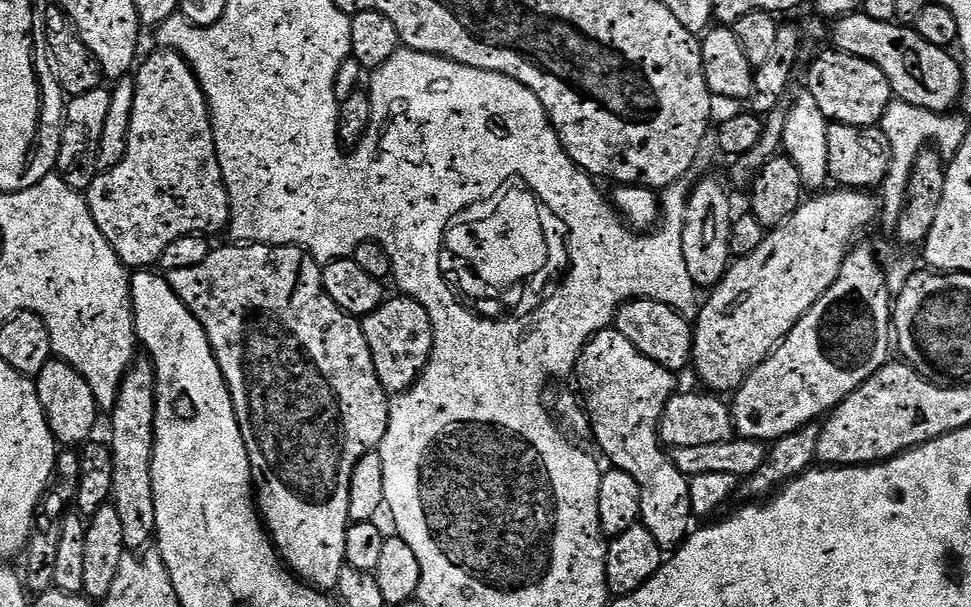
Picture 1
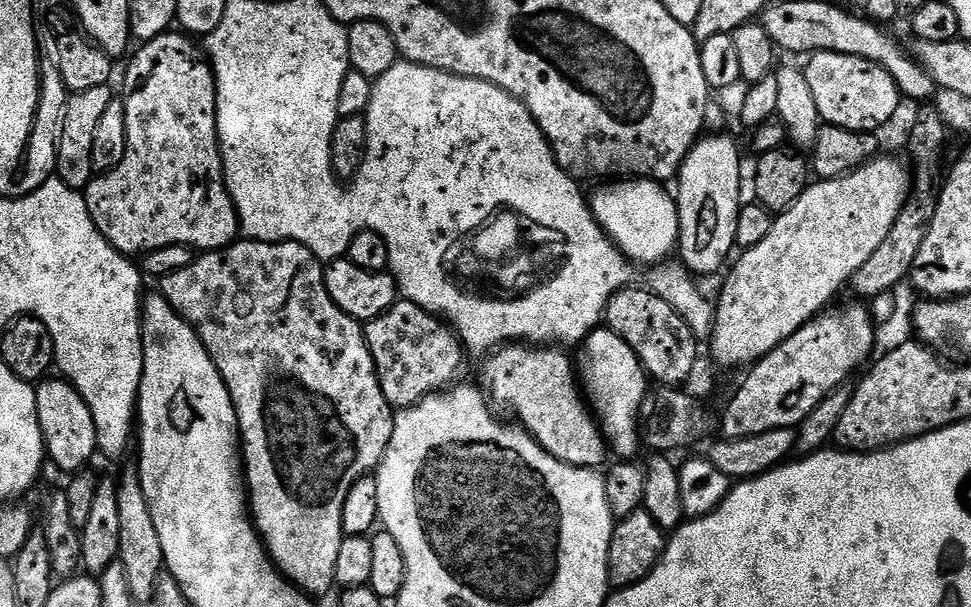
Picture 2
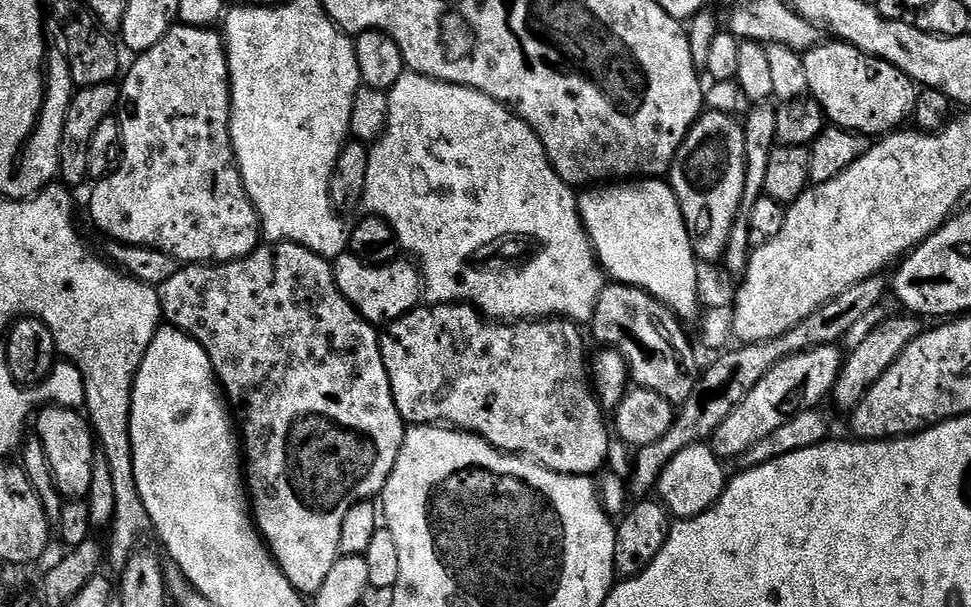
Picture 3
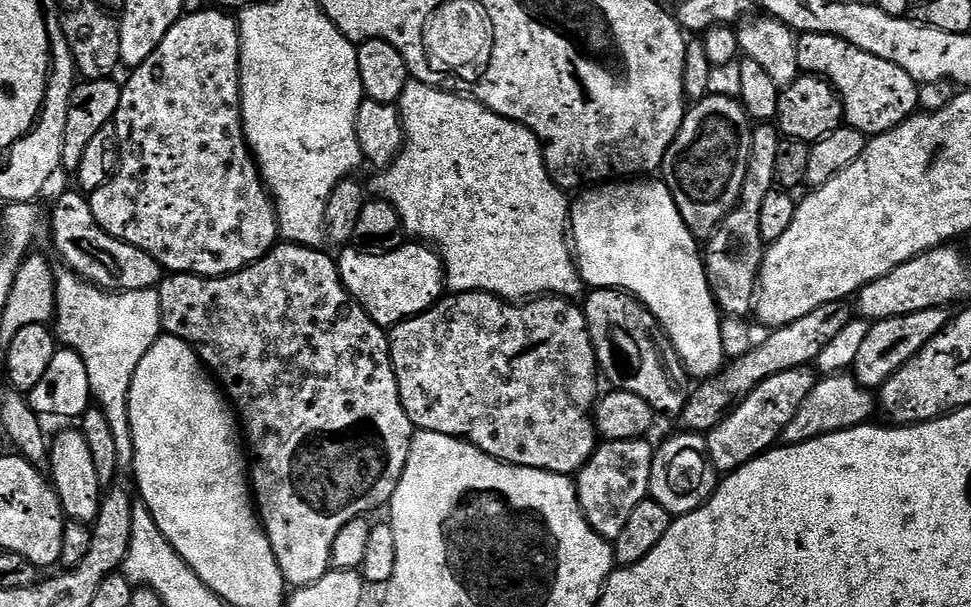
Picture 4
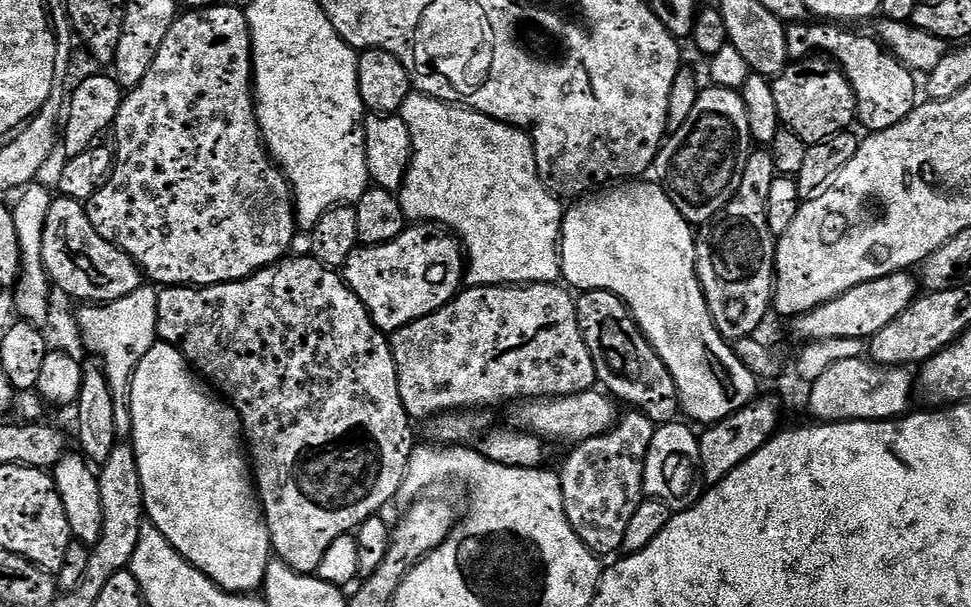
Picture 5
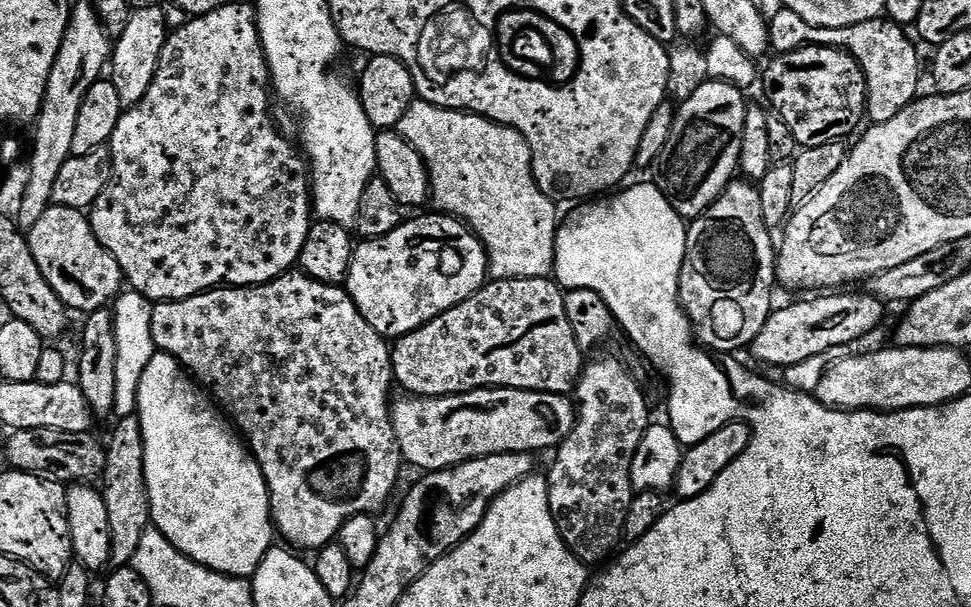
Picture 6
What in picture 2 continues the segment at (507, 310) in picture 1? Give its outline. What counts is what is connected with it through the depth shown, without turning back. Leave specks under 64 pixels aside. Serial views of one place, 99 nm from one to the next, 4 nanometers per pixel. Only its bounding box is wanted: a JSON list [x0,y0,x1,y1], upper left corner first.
[440,206,572,304]

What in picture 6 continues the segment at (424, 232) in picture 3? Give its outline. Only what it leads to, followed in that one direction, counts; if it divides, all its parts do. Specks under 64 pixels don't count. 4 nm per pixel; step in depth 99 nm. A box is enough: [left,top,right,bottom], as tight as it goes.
[398,98,557,280]

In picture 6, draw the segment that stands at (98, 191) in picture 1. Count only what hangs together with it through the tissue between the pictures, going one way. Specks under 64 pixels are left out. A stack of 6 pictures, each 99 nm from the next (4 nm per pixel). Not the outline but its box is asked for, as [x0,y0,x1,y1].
[90,2,314,302]

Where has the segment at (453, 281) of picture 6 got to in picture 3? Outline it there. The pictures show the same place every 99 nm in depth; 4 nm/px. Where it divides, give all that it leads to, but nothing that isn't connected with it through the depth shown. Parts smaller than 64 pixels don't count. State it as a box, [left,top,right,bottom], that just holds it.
[331,254,422,326]

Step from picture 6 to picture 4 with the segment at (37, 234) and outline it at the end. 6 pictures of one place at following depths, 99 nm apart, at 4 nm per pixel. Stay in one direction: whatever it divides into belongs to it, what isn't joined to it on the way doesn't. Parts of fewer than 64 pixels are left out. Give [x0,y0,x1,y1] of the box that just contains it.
[52,192,166,292]

